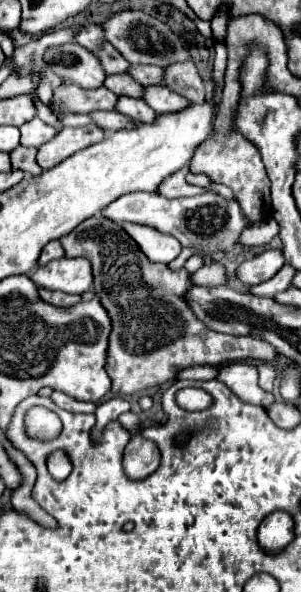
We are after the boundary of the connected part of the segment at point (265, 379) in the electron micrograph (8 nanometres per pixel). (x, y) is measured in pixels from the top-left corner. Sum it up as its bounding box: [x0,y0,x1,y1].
[259,365,277,393]

